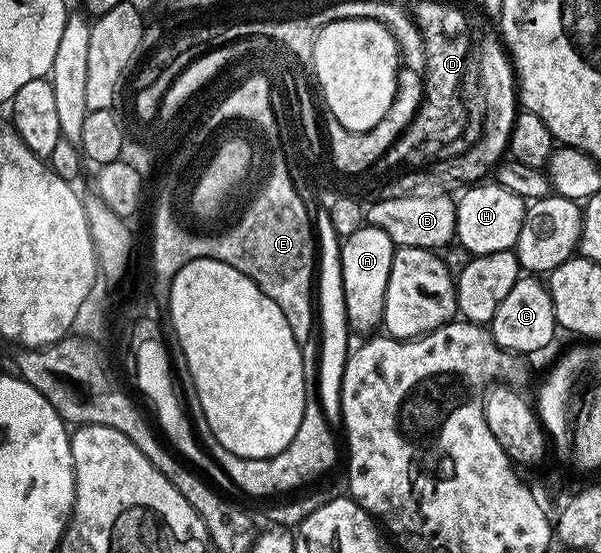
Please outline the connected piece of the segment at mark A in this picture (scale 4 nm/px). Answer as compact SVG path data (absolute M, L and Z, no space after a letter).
M365 223L354 235L343 238L340 246L342 283L345 285L346 315L349 326L360 335L368 335L381 328L384 319L384 300L386 299L386 283L390 279L390 263L394 259L397 246L393 245L390 235L378 227Z

